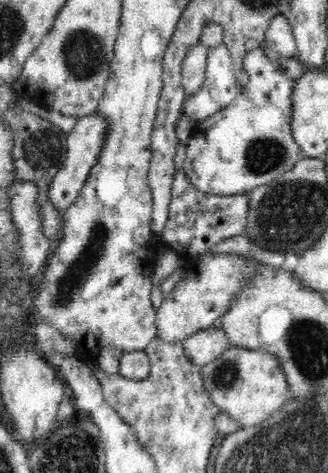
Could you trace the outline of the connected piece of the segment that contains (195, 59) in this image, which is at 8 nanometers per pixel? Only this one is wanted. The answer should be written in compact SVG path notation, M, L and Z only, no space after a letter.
M201 42L187 50L186 58L184 58L182 64L181 75L188 96L193 95L204 82L206 64L208 64L207 50L208 47Z

